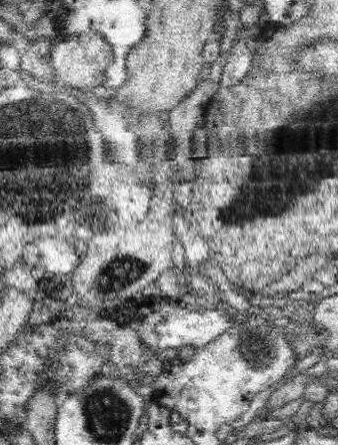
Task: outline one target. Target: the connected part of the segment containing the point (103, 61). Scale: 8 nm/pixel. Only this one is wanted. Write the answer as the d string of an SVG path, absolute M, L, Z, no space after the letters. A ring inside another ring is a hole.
M93 32L52 44L50 54L52 66L57 72L57 84L69 83L71 86L93 91L101 91L103 72L112 64L114 58L112 48L99 34Z

